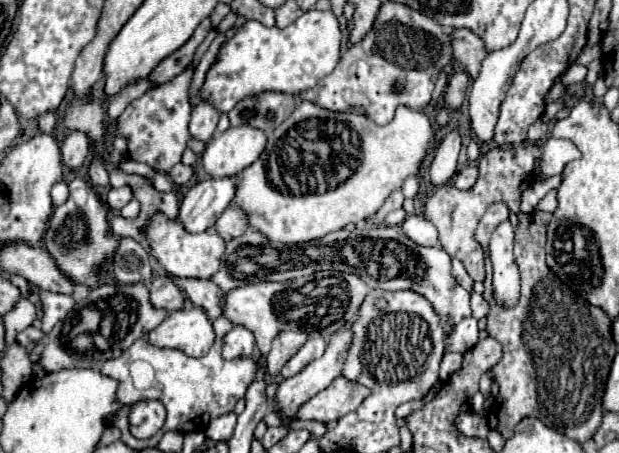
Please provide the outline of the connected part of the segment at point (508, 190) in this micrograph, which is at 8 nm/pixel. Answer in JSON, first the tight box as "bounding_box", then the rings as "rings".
{"bounding_box":[425,145,541,281],"rings":[[[515,145],[515,147],[505,147],[505,149],[493,147],[487,153],[483,153],[479,159],[481,177],[473,189],[457,191],[451,185],[443,185],[427,199],[425,217],[437,227],[439,243],[451,257],[457,257],[465,265],[467,273],[473,281],[485,279],[483,249],[475,239],[475,229],[479,225],[479,219],[483,217],[485,209],[497,201],[505,203],[513,213],[519,213],[521,193],[529,187],[529,183],[533,183],[533,163],[539,155],[541,155],[541,151],[537,145],[529,145],[529,147]]]}

